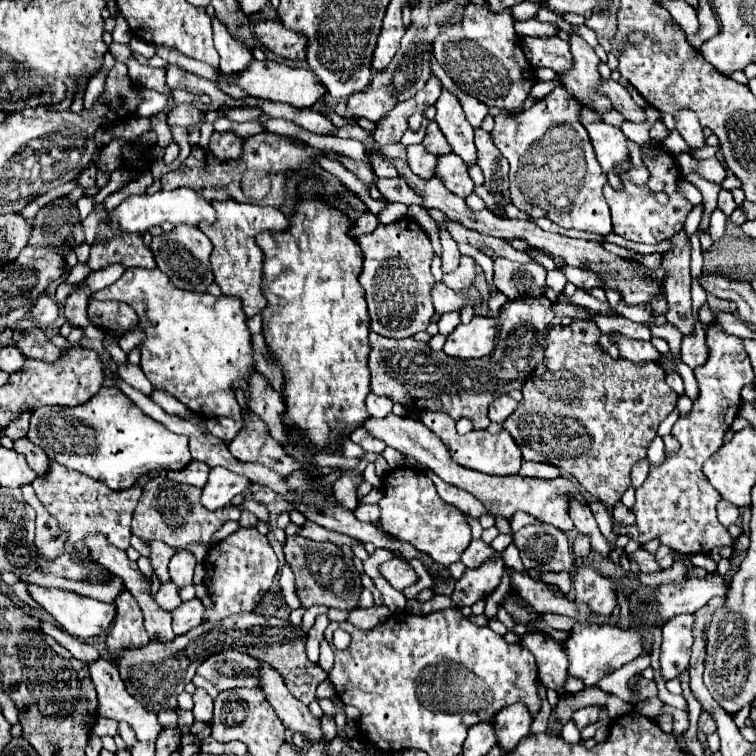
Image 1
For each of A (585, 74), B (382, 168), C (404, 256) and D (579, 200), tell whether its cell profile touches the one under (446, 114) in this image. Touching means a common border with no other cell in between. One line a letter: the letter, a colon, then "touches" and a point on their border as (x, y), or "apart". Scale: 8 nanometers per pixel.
A: apart
B: apart
C: apart
D: apart

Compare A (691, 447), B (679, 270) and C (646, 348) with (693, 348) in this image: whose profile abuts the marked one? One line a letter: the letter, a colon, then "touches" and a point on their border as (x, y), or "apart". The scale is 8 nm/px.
A: touches (706, 347)
B: touches (694, 329)
C: apart

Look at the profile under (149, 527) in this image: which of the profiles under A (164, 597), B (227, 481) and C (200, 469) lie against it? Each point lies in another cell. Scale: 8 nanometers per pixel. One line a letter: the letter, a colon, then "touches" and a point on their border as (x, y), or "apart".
A: apart
B: touches (207, 507)
C: touches (183, 482)

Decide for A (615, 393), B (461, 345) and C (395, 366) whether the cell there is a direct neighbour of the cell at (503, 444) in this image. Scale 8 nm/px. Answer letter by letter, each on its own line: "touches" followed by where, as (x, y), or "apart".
A: touches (514, 441)
B: apart
C: touches (439, 411)

